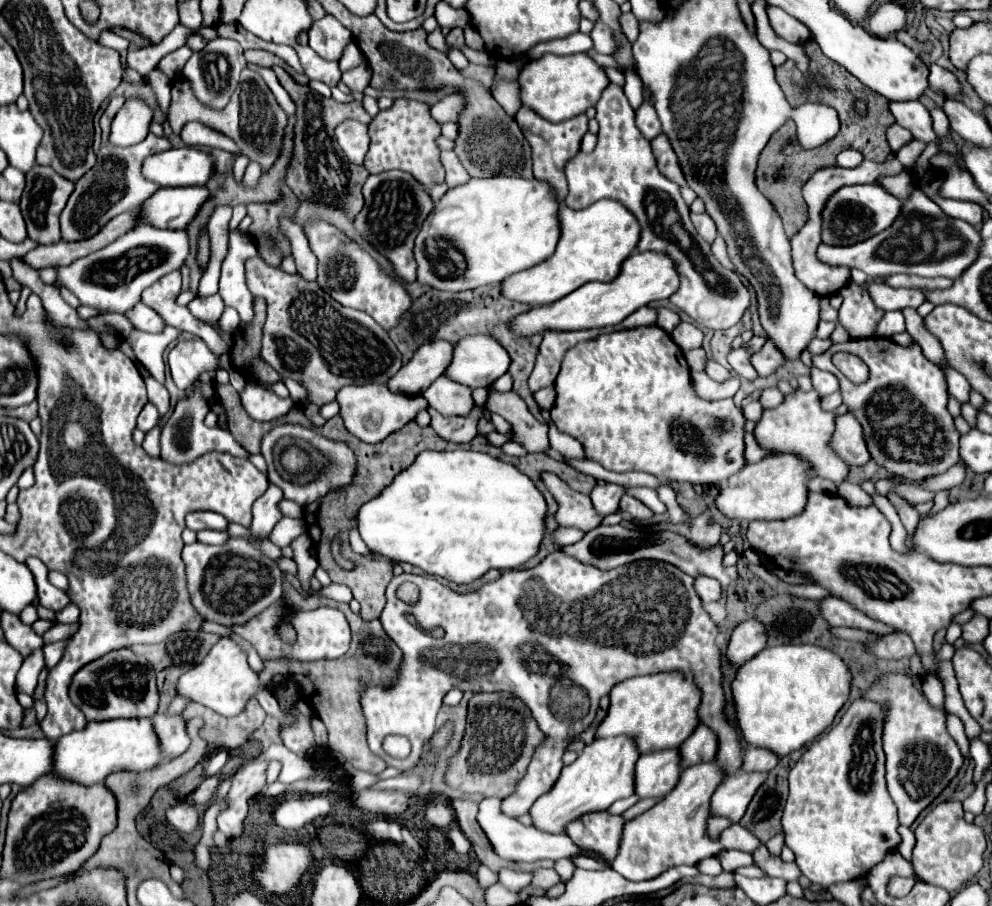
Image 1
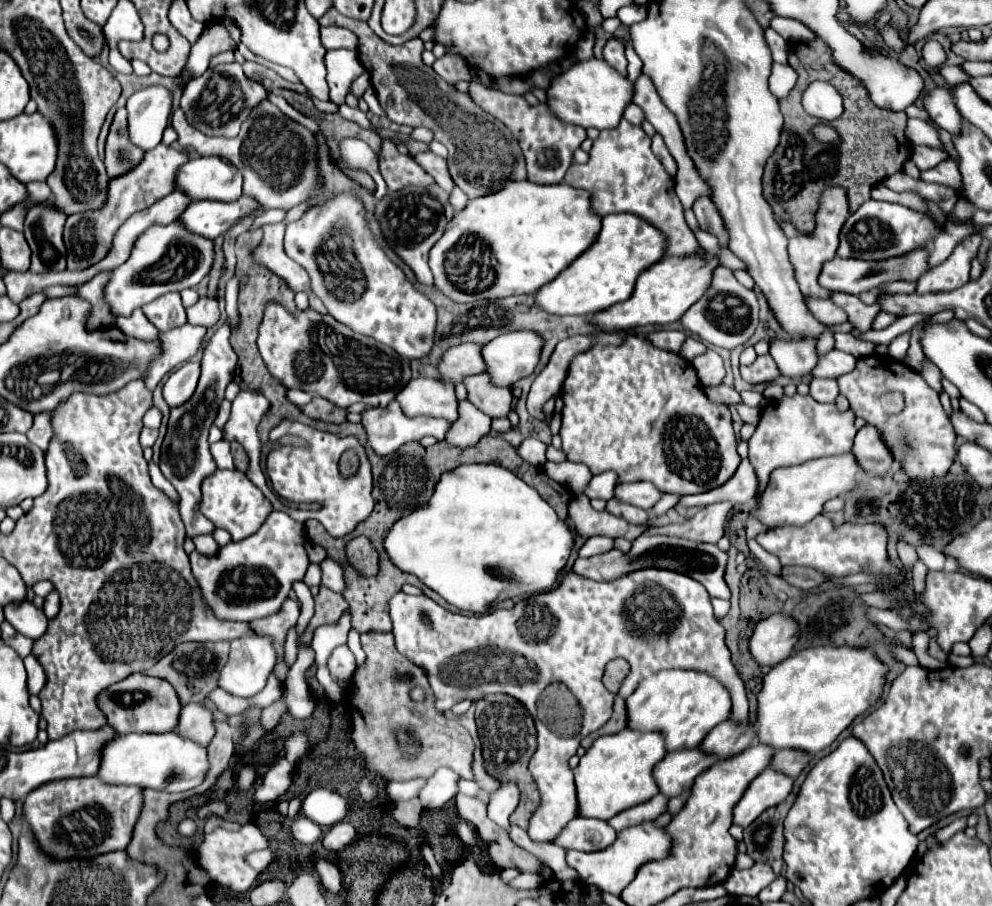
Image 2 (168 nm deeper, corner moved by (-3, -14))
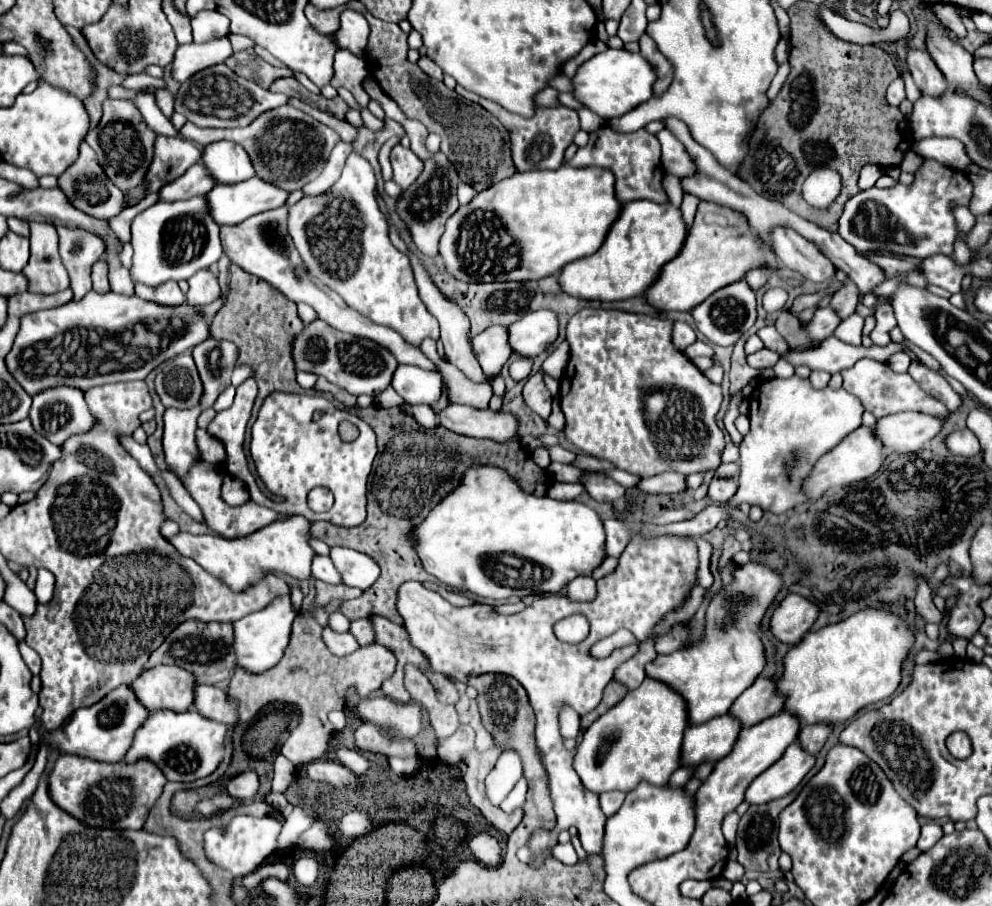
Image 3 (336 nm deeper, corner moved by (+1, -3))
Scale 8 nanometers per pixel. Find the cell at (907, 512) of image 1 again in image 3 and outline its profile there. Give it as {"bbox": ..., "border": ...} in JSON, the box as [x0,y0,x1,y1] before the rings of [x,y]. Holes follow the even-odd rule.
{"bbox":[915,581,943,625],"border":[[[919,581],[919,589],[917,589],[917,597],[915,597],[915,607],[917,613],[925,617],[925,621],[939,625],[943,621],[943,613],[933,605],[933,597],[931,597],[931,589],[927,587],[925,581]]]}

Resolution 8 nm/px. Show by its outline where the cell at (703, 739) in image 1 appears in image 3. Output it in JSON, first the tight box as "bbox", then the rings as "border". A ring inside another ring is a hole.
{"bbox":[729,677,783,725],"border":[[[759,677],[747,691],[737,697],[729,713],[735,713],[743,725],[753,725],[765,717],[777,715],[781,707],[783,699],[775,695],[775,681],[771,677]]]}

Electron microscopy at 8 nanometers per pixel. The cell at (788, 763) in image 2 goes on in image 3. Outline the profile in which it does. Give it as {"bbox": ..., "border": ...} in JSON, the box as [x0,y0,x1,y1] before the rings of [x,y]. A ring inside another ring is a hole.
{"bbox":[799,723,833,755],"border":[[[819,723],[819,725],[811,725],[811,727],[801,727],[799,731],[799,743],[805,751],[817,755],[821,751],[821,747],[825,745],[827,737],[831,735],[833,725],[827,723]]]}

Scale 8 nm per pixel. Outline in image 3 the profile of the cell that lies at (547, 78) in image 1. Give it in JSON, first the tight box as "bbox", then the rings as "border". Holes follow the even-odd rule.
{"bbox":[573,49,655,119],"border":[[[607,49],[579,67],[577,75],[573,77],[573,85],[575,97],[585,107],[589,107],[603,119],[611,119],[621,117],[637,105],[649,101],[653,97],[655,79],[655,69],[651,69],[651,63],[647,63],[643,55],[631,53],[627,49]]]}

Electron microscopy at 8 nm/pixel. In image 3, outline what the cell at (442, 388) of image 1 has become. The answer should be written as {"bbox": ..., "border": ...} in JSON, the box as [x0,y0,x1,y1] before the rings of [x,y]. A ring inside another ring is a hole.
{"bbox":[391,365,441,405],"border":[[[399,365],[391,387],[405,399],[405,403],[431,405],[441,397],[441,375],[413,365]]]}

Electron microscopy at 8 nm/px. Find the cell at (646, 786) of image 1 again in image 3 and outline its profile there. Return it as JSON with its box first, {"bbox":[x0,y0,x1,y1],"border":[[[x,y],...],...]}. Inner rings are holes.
{"bbox":[681,713,741,765],"border":[[[731,713],[709,719],[701,725],[689,725],[683,739],[681,765],[701,765],[705,761],[719,761],[735,745],[741,721]]]}

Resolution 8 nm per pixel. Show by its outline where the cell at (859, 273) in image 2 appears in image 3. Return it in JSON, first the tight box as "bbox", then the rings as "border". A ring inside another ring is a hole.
{"bbox":[771,227,835,283],"border":[[[775,227],[771,231],[773,251],[781,263],[799,273],[803,279],[821,283],[835,277],[833,263],[807,239],[789,227]]]}

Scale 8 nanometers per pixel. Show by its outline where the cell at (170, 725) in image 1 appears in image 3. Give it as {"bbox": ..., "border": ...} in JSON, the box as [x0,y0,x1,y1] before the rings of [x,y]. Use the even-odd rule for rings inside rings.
{"bbox":[195,685,239,725],"border":[[[199,685],[195,689],[195,709],[219,723],[235,725],[239,721],[237,717],[237,701],[231,699],[223,689],[213,685]]]}

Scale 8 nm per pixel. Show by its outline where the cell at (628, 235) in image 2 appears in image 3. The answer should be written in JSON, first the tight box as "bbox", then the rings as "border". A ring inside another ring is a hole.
{"bbox":[561,201,687,301],"border":[[[631,201],[621,209],[619,219],[613,223],[607,233],[601,249],[589,257],[569,263],[561,271],[561,287],[565,293],[579,299],[593,301],[623,301],[631,297],[645,295],[647,287],[655,283],[661,269],[679,255],[685,237],[687,225],[683,221],[681,209],[671,207],[671,203],[653,203],[653,201]]]}

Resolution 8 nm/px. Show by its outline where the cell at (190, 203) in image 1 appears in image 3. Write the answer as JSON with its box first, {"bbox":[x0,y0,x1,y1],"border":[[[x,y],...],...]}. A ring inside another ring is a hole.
{"bbox":[207,177,289,225],"border":[[[251,177],[233,185],[219,183],[213,191],[207,193],[207,203],[213,219],[219,225],[235,225],[251,215],[283,207],[287,197],[289,191]]]}

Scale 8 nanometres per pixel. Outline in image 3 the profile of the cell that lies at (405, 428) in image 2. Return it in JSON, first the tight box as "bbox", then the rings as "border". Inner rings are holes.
{"bbox":[439,405,519,443],"border":[[[449,405],[439,413],[439,425],[459,435],[491,439],[495,443],[509,443],[519,435],[519,419],[513,413],[467,405]]]}

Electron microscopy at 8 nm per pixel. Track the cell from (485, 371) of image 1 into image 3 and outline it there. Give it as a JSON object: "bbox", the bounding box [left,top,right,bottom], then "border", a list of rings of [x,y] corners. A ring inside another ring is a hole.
{"bbox":[509,311,559,357],"border":[[[533,311],[509,327],[509,345],[523,357],[537,357],[559,335],[555,311]]]}

